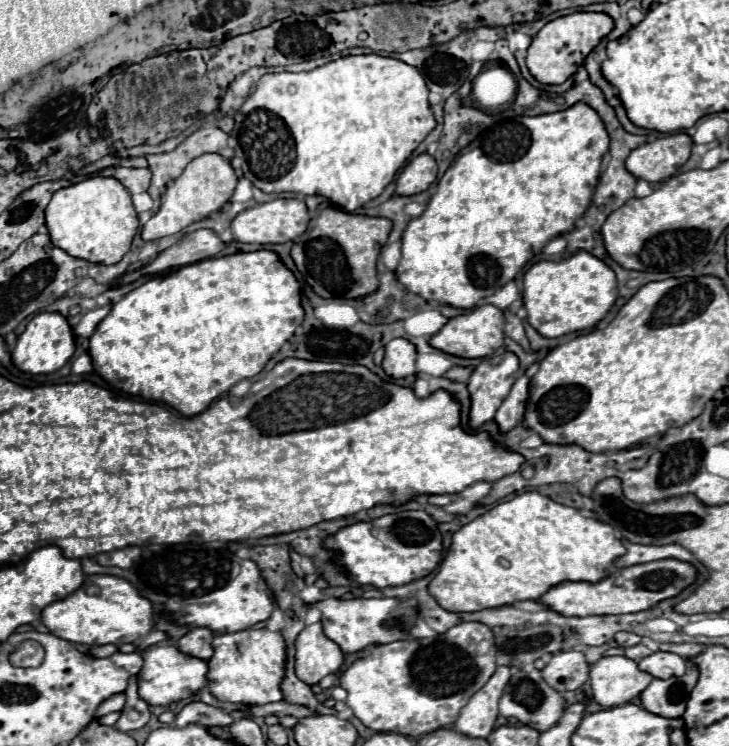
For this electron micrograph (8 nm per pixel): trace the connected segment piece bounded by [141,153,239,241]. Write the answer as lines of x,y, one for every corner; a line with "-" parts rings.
207,153
201,155
197,159
193,159
185,171
181,173
179,179
171,181
167,185
167,191
163,195
163,203
157,215
153,215
141,229
141,237
143,241
157,241
161,237
167,235
175,235
179,231
183,231
187,225
201,221
205,217
209,217
211,213
219,211
233,195
235,187
237,187
237,175
231,167
231,163
227,159
223,159
217,153

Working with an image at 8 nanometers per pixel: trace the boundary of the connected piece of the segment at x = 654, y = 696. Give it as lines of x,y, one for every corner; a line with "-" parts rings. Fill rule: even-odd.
689,661
687,673
683,677
671,677
671,679
653,679
651,685
641,693
643,707
653,713
661,715
665,719
677,719
685,711
685,703
697,685
697,667

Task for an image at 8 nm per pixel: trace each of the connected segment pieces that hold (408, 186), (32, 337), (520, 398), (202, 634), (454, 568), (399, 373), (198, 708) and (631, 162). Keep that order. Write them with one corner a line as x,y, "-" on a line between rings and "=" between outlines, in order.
419,155
411,159
399,173
397,195
415,195
429,189
437,179
437,163
429,155
=
39,313
35,315
23,335
17,339
17,345
11,353
11,361
19,371
33,375
47,375
59,371
75,353
75,337
67,319
59,313
=
519,377
515,381
515,385
511,387
509,395
505,397
503,405
499,407
497,411
497,427
499,427
499,433
507,433
511,431
513,427
517,427
523,419
523,413
525,413
525,401
527,401
527,395
529,395
529,377
=
193,627
187,635
183,635
177,645
183,653
199,659
209,659
213,655
213,637
215,633
207,627
=
527,491
495,505
485,515
463,525
453,535
453,545
441,561
435,579
429,583
429,593
439,601
443,609
453,613
485,611
525,599
541,599
551,587
563,581
597,583
611,575
615,561
625,553
627,549
609,523
601,523
593,517
583,517
575,507
561,505
547,495
=
393,339
385,345
383,371
393,379
403,379
407,375
415,375
415,345
405,339
=
189,703
185,705
177,717
175,717
175,725
177,727
185,727
189,723
199,723
203,727
213,727
213,725
231,725
233,719
229,713
213,707
213,705
207,705
207,703
=
673,133
631,151
625,161
627,171
637,179
659,183
673,177
689,159
693,141
687,133

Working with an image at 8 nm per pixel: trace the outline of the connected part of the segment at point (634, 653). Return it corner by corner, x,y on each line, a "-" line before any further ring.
633,645
633,647
627,647
625,649
625,657
633,659
633,661
641,661
647,655
651,655
651,651
645,645

